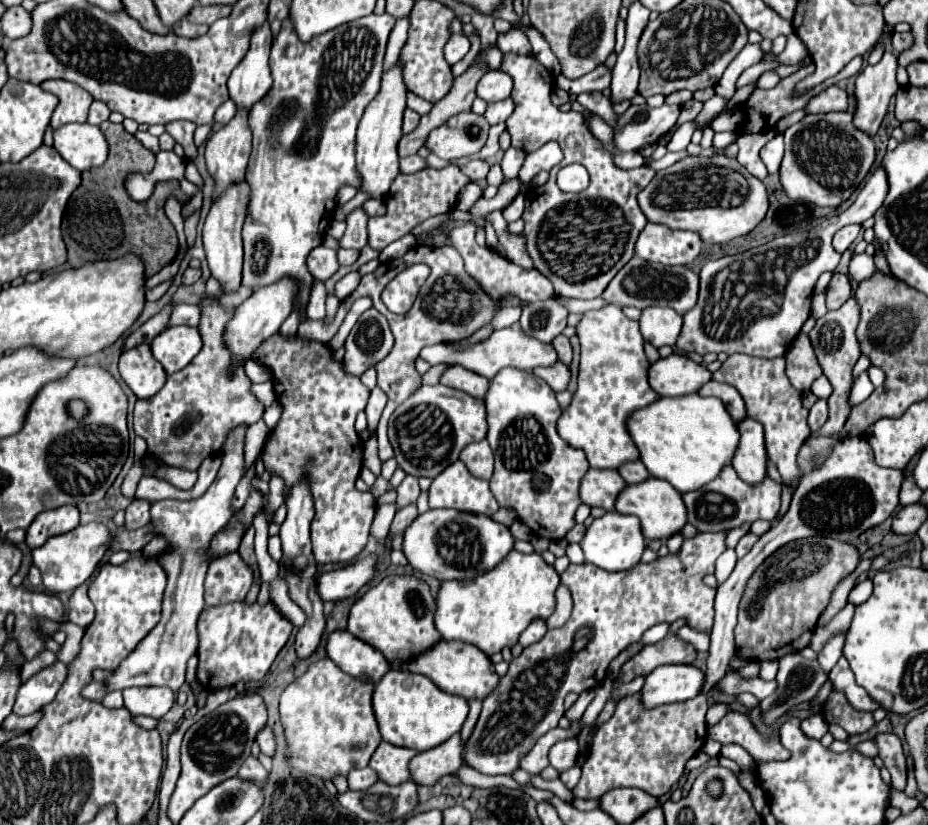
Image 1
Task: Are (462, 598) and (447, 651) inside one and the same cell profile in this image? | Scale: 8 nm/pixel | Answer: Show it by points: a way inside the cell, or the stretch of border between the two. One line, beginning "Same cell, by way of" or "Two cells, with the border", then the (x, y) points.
Two cells, with the border (442, 639), (466, 642), (467, 644), (477, 646), (478, 649), (481, 649), (490, 657)

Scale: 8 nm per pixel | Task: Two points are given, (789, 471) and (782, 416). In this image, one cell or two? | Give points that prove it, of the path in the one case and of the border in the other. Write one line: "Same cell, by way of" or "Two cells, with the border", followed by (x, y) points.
Same cell, by way of (782, 463)

